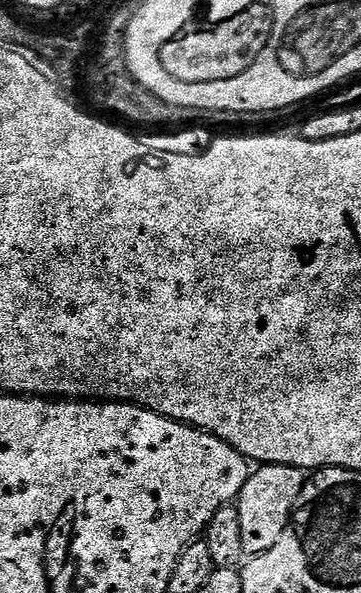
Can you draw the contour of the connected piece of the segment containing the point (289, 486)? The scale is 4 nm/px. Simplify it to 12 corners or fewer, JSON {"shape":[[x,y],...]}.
{"shape":[[290,464],[251,471],[236,501],[247,557],[280,542],[307,479]]}

